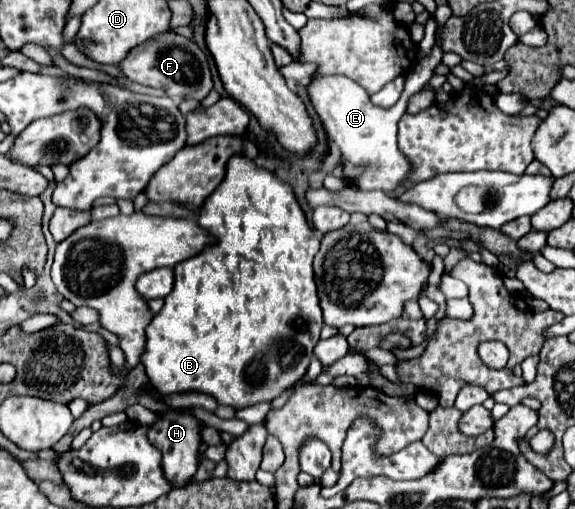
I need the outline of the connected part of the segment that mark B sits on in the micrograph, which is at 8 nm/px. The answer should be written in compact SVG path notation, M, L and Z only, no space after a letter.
M236 154L228 160L222 184L200 208L198 226L206 228L216 242L198 256L174 266L174 288L146 328L148 340L142 360L146 374L162 394L196 390L212 394L218 404L228 404L236 410L274 400L302 380L312 350L320 340L324 322L312 270L312 258L320 242L312 242L312 228L292 186L278 180L274 172L258 168L254 160Z

